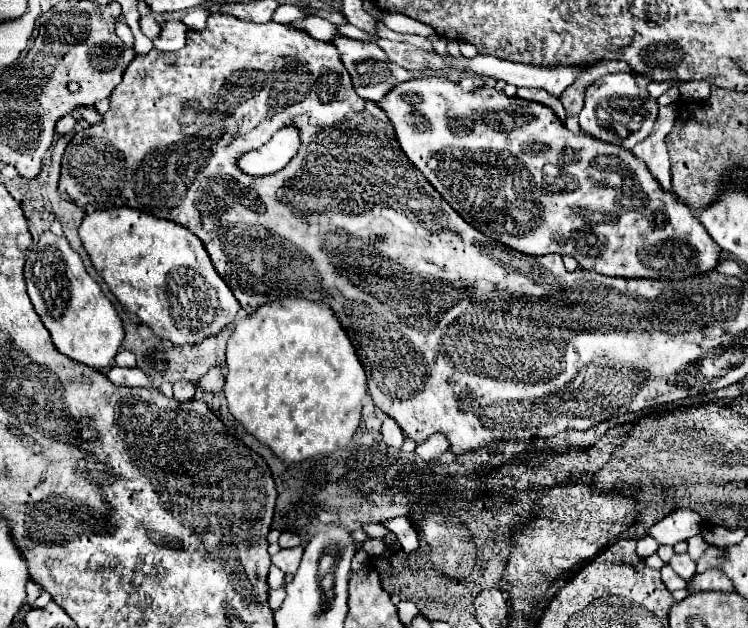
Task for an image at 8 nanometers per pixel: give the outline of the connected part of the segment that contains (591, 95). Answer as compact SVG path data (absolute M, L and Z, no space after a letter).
M608 74L586 88L586 102L580 112L580 128L598 140L628 146L632 150L638 142L652 134L658 118L658 100L642 88L634 74Z

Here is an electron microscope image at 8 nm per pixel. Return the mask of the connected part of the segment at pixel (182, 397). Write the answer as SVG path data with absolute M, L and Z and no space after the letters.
M180 380L180 382L174 384L174 398L176 398L178 402L192 400L194 394L196 394L196 386L194 386L192 382L184 382L184 380Z

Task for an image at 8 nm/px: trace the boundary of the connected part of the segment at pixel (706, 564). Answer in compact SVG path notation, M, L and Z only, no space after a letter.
M710 546L702 554L702 558L696 562L696 566L698 566L698 572L706 572L706 570L712 570L712 568L720 570L724 562L726 562L726 556L722 554L722 550L716 548L716 546Z

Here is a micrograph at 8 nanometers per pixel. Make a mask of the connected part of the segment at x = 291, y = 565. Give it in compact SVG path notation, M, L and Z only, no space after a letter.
M302 546L298 548L286 548L280 550L276 556L272 556L272 564L276 564L285 574L295 574L302 558Z

